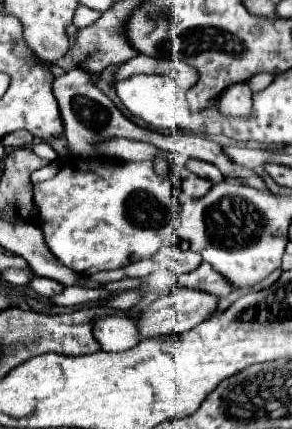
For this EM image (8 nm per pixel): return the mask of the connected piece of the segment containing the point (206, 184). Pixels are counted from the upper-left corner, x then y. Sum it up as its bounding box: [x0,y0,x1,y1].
[179,171,213,199]

